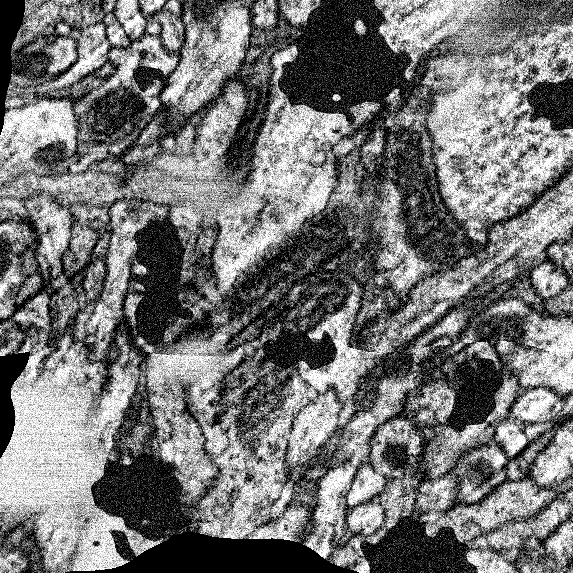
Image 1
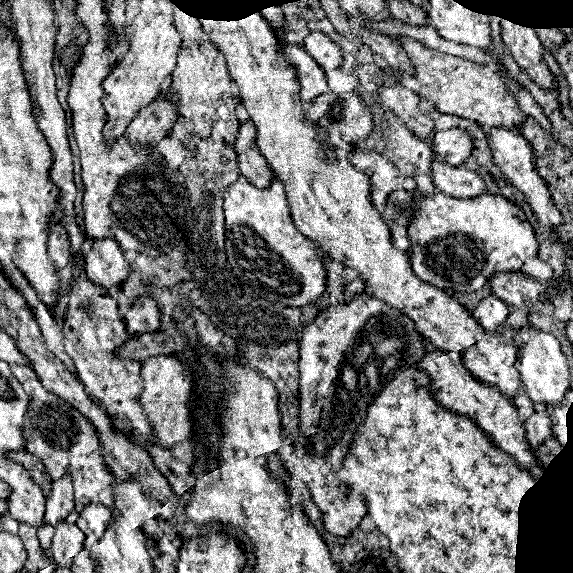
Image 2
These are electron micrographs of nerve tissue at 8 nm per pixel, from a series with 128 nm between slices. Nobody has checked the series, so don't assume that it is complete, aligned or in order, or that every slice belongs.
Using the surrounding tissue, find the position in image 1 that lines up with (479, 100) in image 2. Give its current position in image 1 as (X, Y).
(537, 495)

